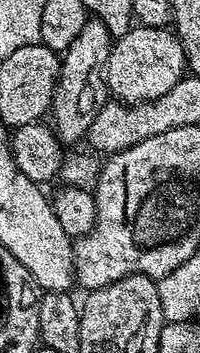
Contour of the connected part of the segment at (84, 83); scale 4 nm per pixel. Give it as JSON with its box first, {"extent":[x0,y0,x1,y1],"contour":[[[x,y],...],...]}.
{"extent":[49,17,113,145],"contour":[[[89,17],[85,21],[81,33],[78,33],[73,43],[62,52],[59,84],[51,102],[49,119],[54,126],[56,135],[63,140],[64,144],[71,145],[78,139],[82,140],[93,125],[99,110],[107,106],[109,102],[105,72],[112,42],[113,36],[103,22]]]}

